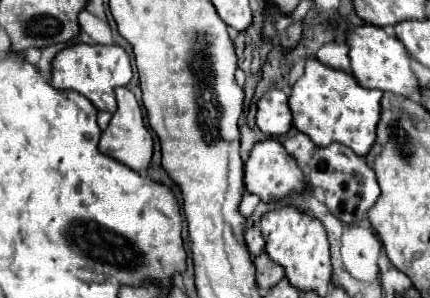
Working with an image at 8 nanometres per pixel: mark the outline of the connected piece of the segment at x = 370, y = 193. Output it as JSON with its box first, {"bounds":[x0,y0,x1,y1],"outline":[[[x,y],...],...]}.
{"bounds":[308,144,380,224],"outline":[[[330,144],[326,148],[316,148],[312,154],[312,160],[308,162],[308,168],[310,168],[310,178],[308,178],[310,186],[324,190],[324,198],[326,198],[324,202],[328,210],[334,216],[338,216],[342,222],[348,222],[348,224],[362,222],[370,206],[374,206],[374,202],[380,196],[374,170],[364,164],[362,156],[354,154],[350,148],[342,144]]]}

